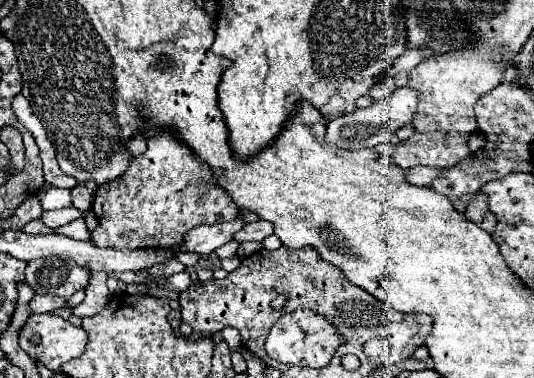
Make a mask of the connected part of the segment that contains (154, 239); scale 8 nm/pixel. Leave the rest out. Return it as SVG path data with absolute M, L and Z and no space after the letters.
M163 126L153 132L147 140L149 150L137 158L133 158L131 166L119 180L111 180L99 186L93 202L93 212L99 220L99 228L91 232L91 242L99 248L113 250L135 250L135 248L175 248L183 244L183 238L189 230L201 224L217 224L233 220L239 214L239 206L231 202L231 196L225 194L215 184L211 168L201 162L201 158L175 134L173 128Z

